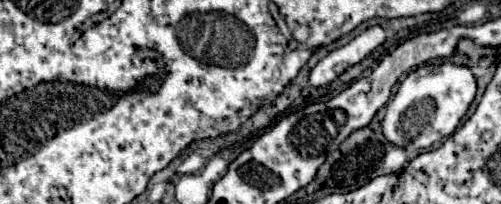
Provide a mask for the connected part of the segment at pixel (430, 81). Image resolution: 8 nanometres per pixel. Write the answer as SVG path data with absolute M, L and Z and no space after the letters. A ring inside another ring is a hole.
M442 63L438 67L426 65L422 71L416 69L406 75L406 79L400 83L396 95L388 103L386 117L382 121L382 131L386 139L398 147L406 147L412 139L412 143L420 149L430 147L440 137L448 137L456 131L460 119L468 111L470 103L476 95L476 77L466 65L454 65L454 63ZM424 107L430 107L430 113L424 111ZM416 117L416 129L412 129L412 121Z

